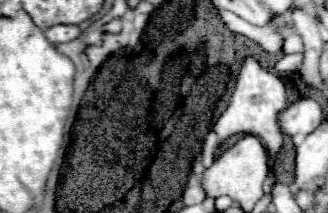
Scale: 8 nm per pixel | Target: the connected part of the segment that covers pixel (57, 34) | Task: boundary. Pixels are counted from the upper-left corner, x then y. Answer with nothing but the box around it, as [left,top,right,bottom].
[45,26,81,44]

